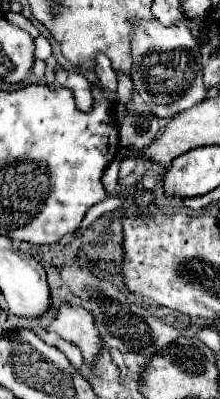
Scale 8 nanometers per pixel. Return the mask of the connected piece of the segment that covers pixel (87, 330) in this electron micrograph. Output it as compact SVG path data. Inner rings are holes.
M63 304L49 330L57 332L63 340L77 344L83 350L83 358L89 366L93 366L93 362L99 358L103 344L93 314L89 314L85 308Z

